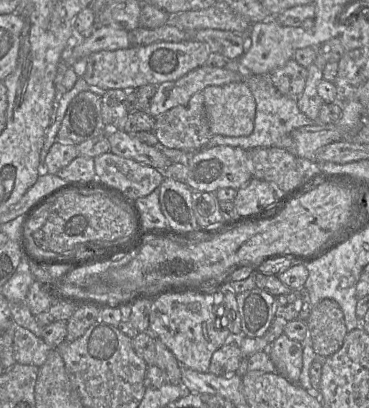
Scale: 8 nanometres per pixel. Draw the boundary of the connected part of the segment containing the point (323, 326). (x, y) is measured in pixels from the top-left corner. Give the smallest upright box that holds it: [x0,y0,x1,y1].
[306,299,348,358]

